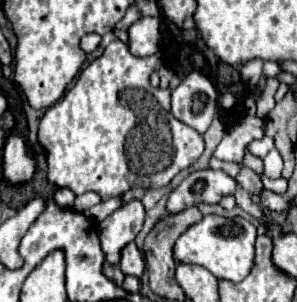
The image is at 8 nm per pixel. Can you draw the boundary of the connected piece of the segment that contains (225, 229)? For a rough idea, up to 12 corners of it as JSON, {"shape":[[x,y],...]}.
{"shape":[[203,216],[173,258],[215,278],[243,280],[257,228],[245,218]]}

